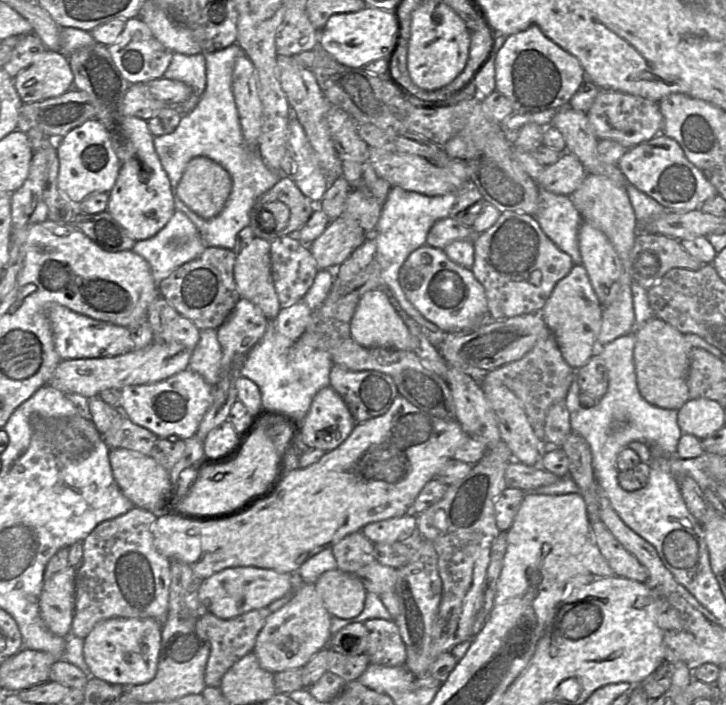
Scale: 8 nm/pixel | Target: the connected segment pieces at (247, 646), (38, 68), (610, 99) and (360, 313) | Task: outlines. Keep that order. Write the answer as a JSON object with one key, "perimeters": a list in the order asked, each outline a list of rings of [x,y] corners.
{"perimeters":[[[[267,607],[251,610],[232,619],[224,620],[211,613],[205,613],[197,621],[209,643],[210,655],[206,664],[204,681],[208,687],[219,687],[224,674],[242,657],[254,650],[257,636],[272,612]]],[[[46,49],[14,79],[23,103],[58,97],[73,87],[74,76],[69,59],[60,51]]],[[[600,89],[586,114],[599,140],[613,140],[628,149],[650,140],[663,130],[659,102],[624,92]]],[[[379,288],[366,292],[360,299],[350,324],[351,338],[364,347],[384,347],[412,351],[407,325],[393,306],[389,292]]]]}

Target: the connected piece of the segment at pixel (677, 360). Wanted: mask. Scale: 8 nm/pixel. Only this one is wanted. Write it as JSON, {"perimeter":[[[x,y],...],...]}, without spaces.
{"perimeter":[[[656,317],[637,326],[635,334],[634,367],[641,395],[654,406],[679,411],[690,399],[687,379],[691,345],[683,333]]]}

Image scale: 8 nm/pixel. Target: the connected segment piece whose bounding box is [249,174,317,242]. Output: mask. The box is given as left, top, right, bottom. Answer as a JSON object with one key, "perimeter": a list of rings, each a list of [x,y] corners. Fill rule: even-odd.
{"perimeter":[[[281,174],[280,180],[256,200],[251,210],[249,225],[255,237],[271,242],[278,237],[295,234],[308,222],[316,207],[317,205],[302,193],[290,177]],[[273,201],[280,201],[288,206],[289,219],[281,230],[264,231],[260,225],[260,212],[264,204]]]}

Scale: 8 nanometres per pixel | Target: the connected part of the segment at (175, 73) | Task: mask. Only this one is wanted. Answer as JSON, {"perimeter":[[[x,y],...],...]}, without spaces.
{"perimeter":[[[174,52],[172,56],[172,60],[167,70],[163,74],[162,78],[184,82],[192,89],[191,95],[185,101],[183,101],[179,105],[171,105],[171,106],[179,106],[179,110],[183,114],[192,111],[197,105],[197,103],[199,102],[201,96],[203,95],[206,89],[207,80],[206,80],[205,53],[202,52],[195,55],[186,55],[186,54]]]}

